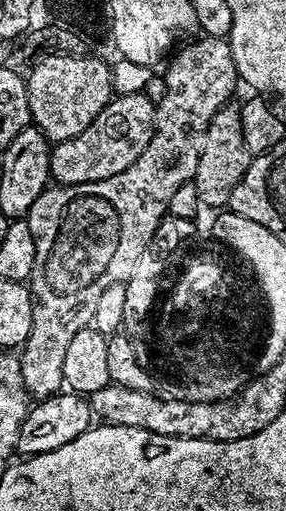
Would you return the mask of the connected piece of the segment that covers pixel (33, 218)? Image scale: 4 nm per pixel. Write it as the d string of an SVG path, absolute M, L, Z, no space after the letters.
M194 38L186 42L168 63L165 92L155 103L153 136L139 161L123 169L123 173L115 173L115 177L107 177L103 181L66 187L50 185L35 205L31 205L27 218L35 236L35 265L27 286L33 295L33 324L25 346L19 351L23 385L30 400L47 399L62 390L65 382L63 360L67 358L71 337L75 337L79 329L92 324L95 304L107 285L124 284L129 280L139 257L143 257L143 249L147 249L147 241L151 241L159 221L165 218L171 196L177 192L179 185L192 180L199 165L199 153L203 153L203 141L207 125L211 125L211 117L215 117L217 110L234 98L233 90L239 87L235 61L225 39Z

